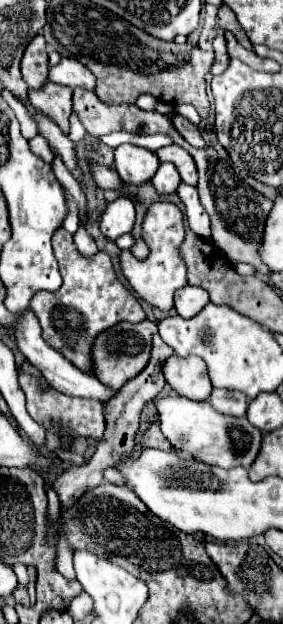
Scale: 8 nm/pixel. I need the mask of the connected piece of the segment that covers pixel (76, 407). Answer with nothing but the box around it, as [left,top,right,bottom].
[19,370,105,439]

